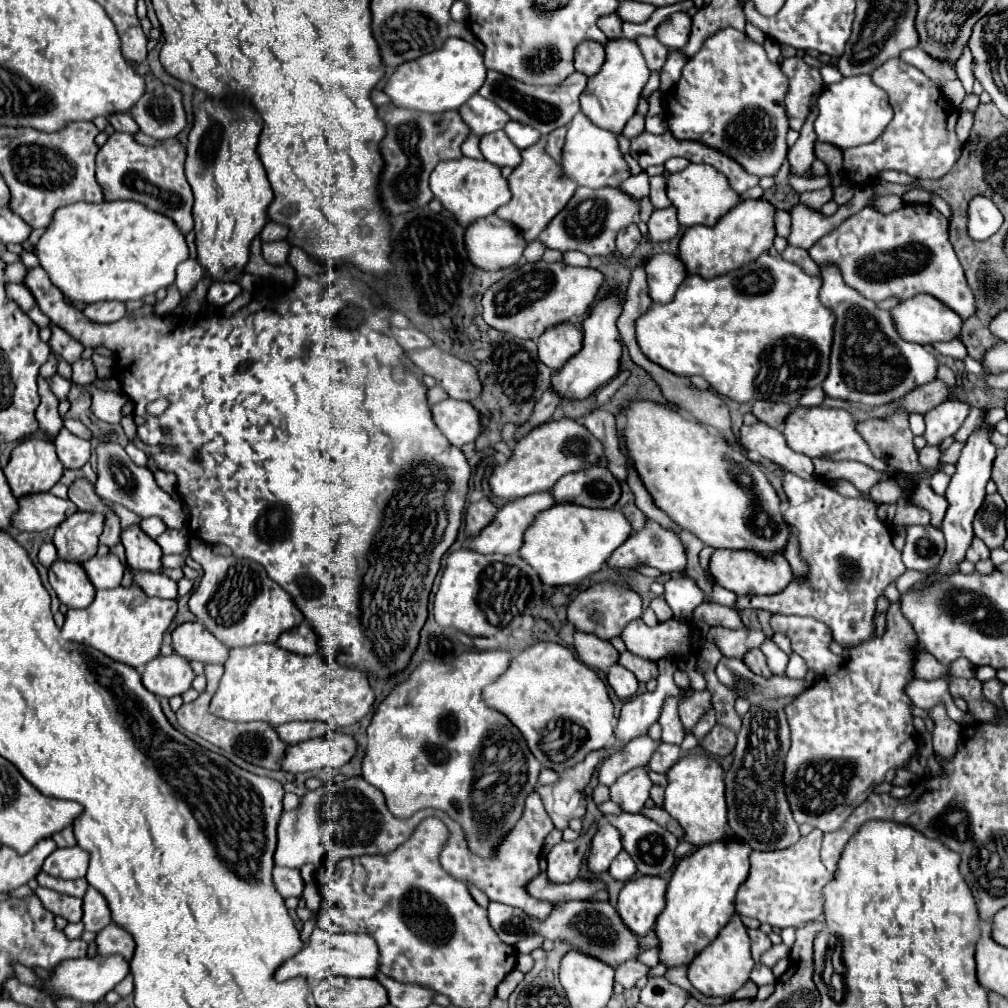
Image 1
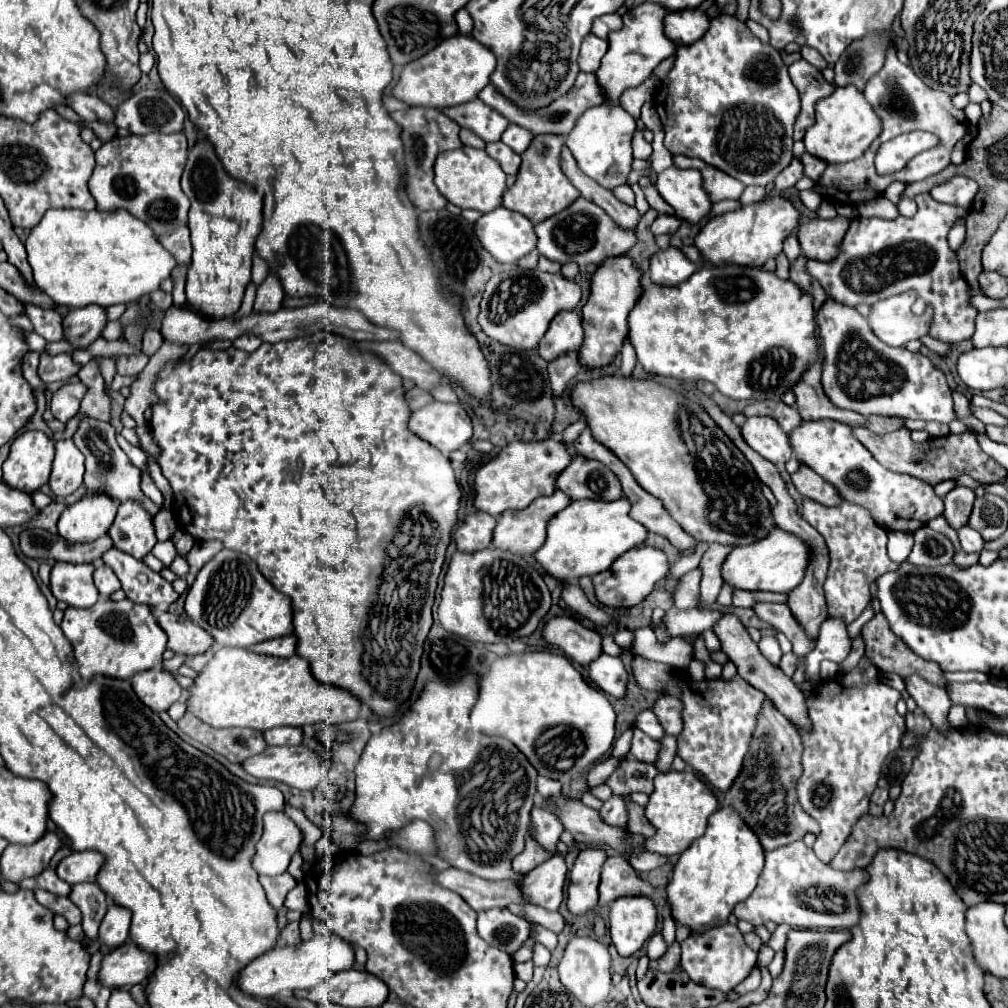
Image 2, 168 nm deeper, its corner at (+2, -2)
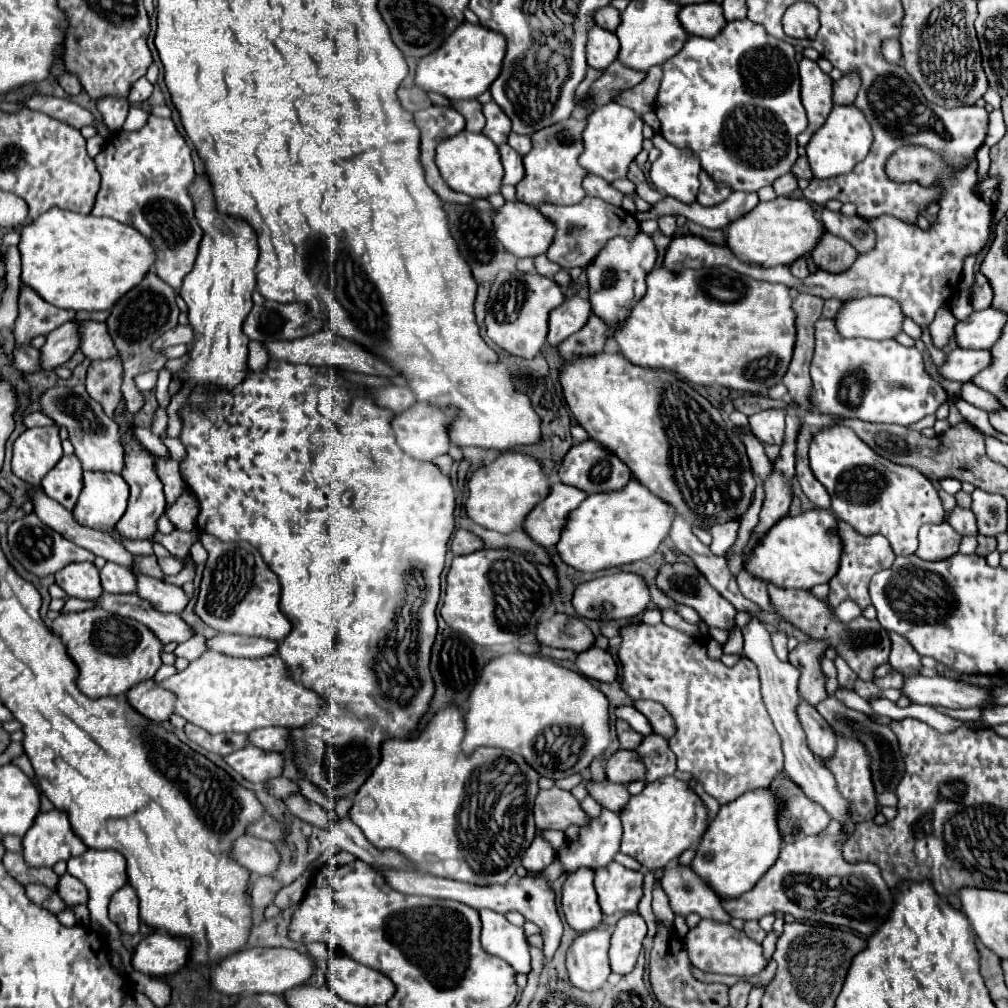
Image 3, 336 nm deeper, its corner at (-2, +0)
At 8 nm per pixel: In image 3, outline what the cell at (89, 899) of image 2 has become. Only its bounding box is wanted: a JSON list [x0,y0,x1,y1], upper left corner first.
[58,874,88,904]

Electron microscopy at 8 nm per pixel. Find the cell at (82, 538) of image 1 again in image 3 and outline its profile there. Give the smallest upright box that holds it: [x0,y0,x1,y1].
[72,472,128,532]

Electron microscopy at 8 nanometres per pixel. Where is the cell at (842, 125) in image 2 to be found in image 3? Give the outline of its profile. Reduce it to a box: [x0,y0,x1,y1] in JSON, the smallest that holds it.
[806,104,872,178]

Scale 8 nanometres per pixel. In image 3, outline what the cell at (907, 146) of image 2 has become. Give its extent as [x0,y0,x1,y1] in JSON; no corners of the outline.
[664,144,990,328]

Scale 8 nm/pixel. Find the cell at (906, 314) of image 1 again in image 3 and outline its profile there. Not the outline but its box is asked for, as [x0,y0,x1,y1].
[836,296,904,340]

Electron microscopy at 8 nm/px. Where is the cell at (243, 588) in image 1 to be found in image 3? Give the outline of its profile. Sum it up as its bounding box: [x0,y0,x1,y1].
[194,532,292,642]

